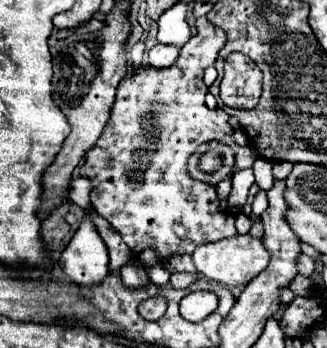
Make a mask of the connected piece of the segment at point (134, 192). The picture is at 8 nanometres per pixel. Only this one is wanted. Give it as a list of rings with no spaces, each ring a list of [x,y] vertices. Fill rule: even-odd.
[[[200,17],[196,21],[196,29],[198,29],[196,37],[192,37],[182,47],[180,57],[172,67],[164,67],[164,69],[144,67],[138,73],[120,81],[116,101],[110,111],[108,127],[104,127],[104,135],[100,135],[100,139],[96,141],[96,147],[92,147],[88,155],[84,155],[84,161],[80,167],[80,175],[92,181],[92,193],[90,193],[92,209],[122,235],[124,243],[134,251],[136,261],[144,267],[156,263],[158,259],[192,253],[200,243],[214,243],[216,239],[226,239],[236,235],[234,215],[226,215],[224,211],[218,211],[220,201],[218,201],[216,189],[188,175],[186,161],[200,143],[220,141],[230,145],[236,153],[234,172],[251,168],[256,161],[256,153],[252,151],[252,147],[238,147],[234,143],[232,139],[234,129],[228,123],[230,117],[220,109],[210,111],[204,103],[208,87],[204,85],[202,75],[208,65],[216,63],[218,53],[226,43],[226,35],[224,31],[214,27],[206,17]],[[148,121],[152,121],[150,129],[144,127],[144,123]]]

